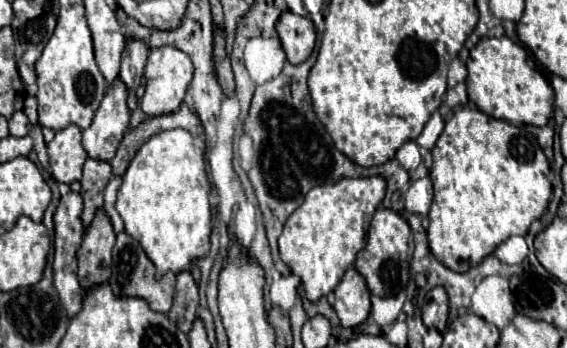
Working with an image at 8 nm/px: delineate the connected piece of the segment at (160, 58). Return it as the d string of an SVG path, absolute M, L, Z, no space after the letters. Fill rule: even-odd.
M162 46L162 48L154 48L148 54L148 62L144 68L144 76L146 76L146 92L142 96L140 108L144 110L144 114L148 116L160 116L160 114L172 114L172 110L178 110L186 88L192 80L192 60L178 48L170 48L170 46Z

